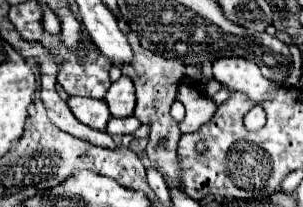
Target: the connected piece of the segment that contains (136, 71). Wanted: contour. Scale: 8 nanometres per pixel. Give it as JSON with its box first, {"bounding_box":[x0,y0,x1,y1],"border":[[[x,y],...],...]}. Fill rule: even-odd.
{"bounding_box":[117,20,187,186],"border":[[[117,20],[119,22],[119,30],[127,36],[131,48],[133,48],[133,60],[129,64],[123,64],[123,74],[129,76],[135,84],[137,90],[137,106],[135,106],[135,114],[137,118],[141,118],[143,124],[147,124],[151,128],[149,132],[149,144],[147,144],[147,158],[151,160],[151,164],[169,180],[175,182],[175,186],[179,186],[179,158],[177,158],[177,144],[181,138],[181,130],[177,126],[177,122],[171,118],[169,108],[175,102],[175,94],[177,88],[181,84],[181,80],[187,76],[187,68],[183,66],[183,62],[179,62],[179,58],[163,58],[151,50],[141,48],[139,38],[131,32],[131,28],[127,26],[125,20]]]}

